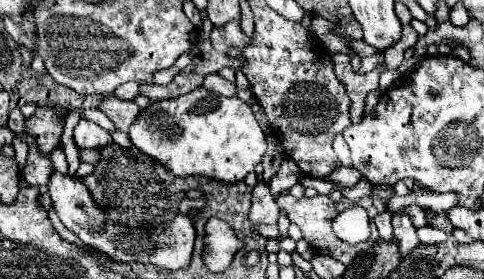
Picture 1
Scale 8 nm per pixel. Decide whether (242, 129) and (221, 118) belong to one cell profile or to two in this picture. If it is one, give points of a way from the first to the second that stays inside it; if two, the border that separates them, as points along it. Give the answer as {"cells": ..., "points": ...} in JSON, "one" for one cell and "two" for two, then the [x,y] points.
{"cells":"one","points":[[232,119]]}

